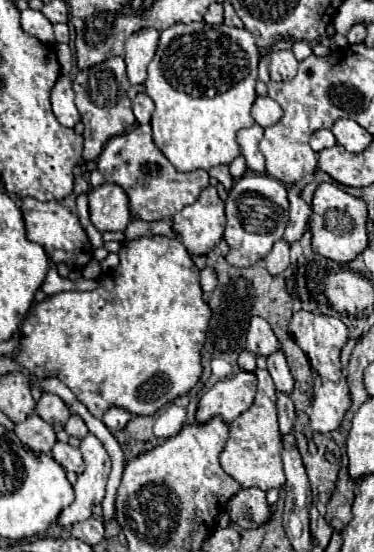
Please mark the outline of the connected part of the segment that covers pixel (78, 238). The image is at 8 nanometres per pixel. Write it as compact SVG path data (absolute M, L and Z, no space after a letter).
M76 176L74 180L74 192L70 196L66 196L64 200L58 202L38 202L36 198L24 198L22 200L22 216L26 222L26 236L44 246L44 250L52 256L52 260L58 262L66 262L72 270L80 270L84 268L90 258L92 258L92 246L88 242L88 236L84 232L84 228L78 222L78 214L76 214L76 196L88 192L88 182L82 176Z

